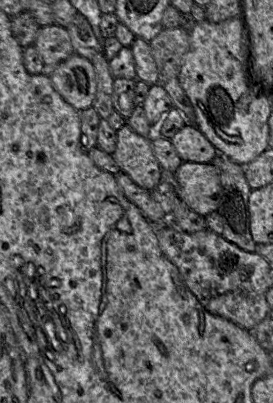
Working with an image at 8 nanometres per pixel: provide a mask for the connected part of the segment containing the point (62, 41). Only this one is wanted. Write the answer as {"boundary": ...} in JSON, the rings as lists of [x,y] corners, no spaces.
{"boundary":[[[58,24],[40,27],[34,46],[46,65],[46,70],[75,53],[67,29]]]}

